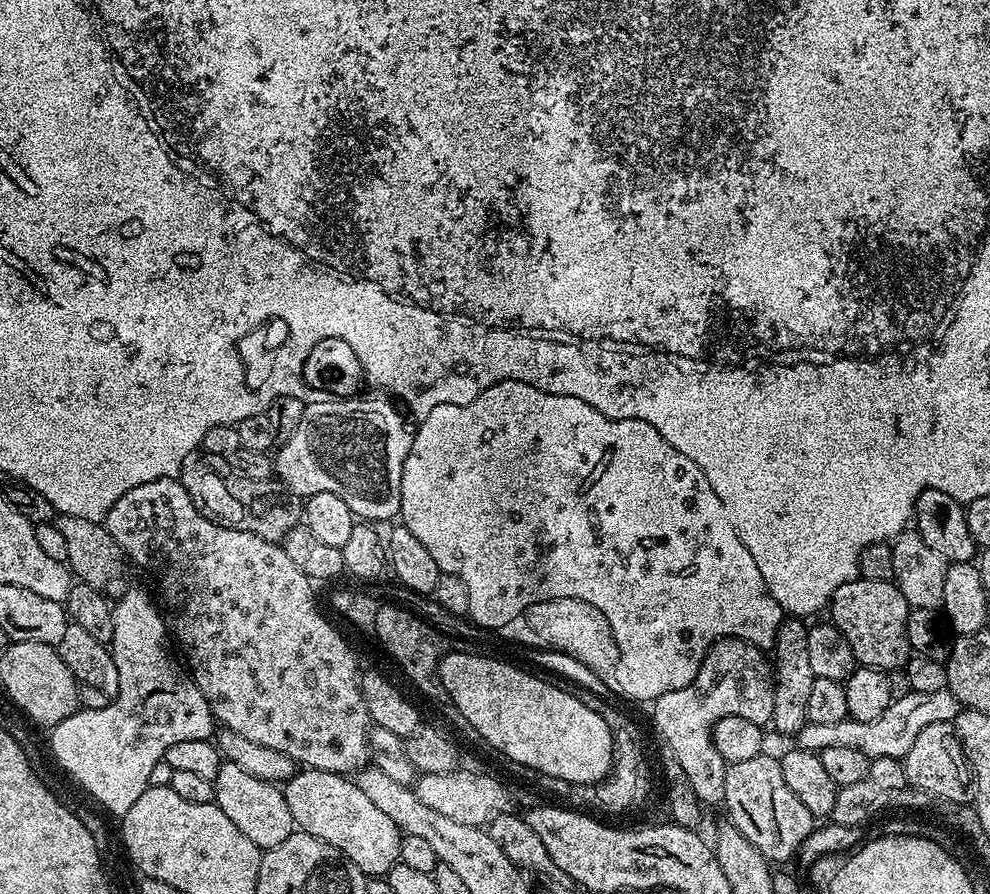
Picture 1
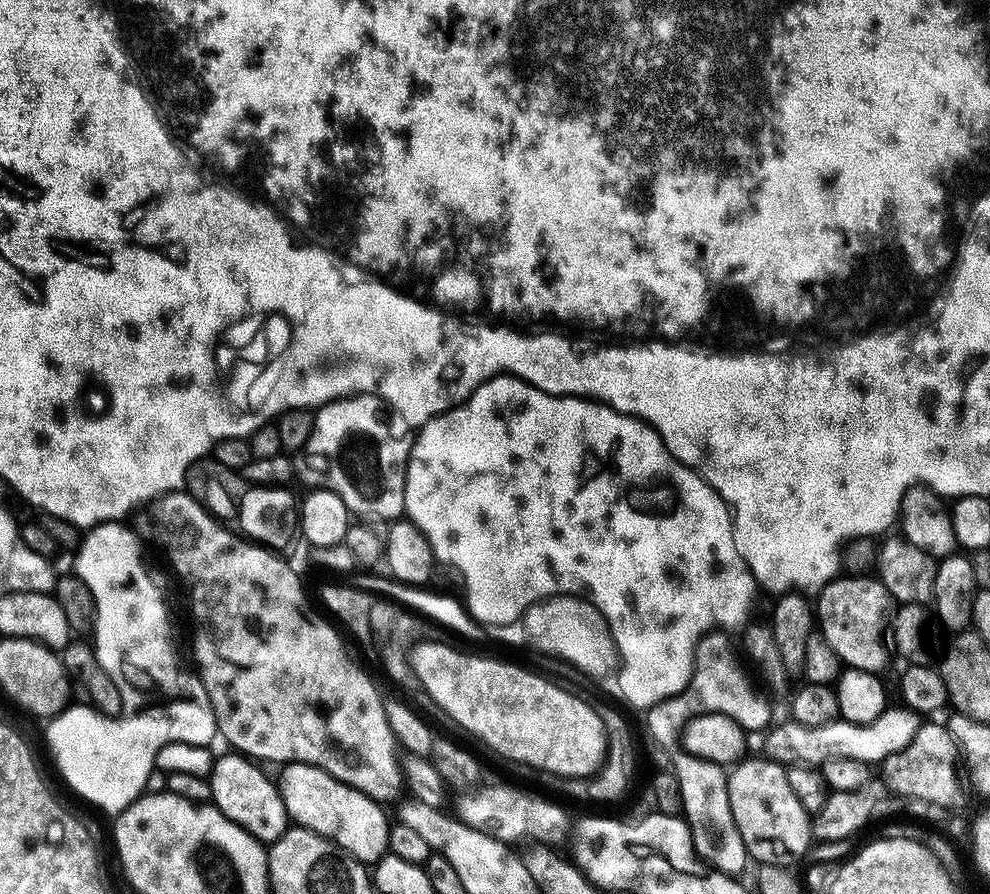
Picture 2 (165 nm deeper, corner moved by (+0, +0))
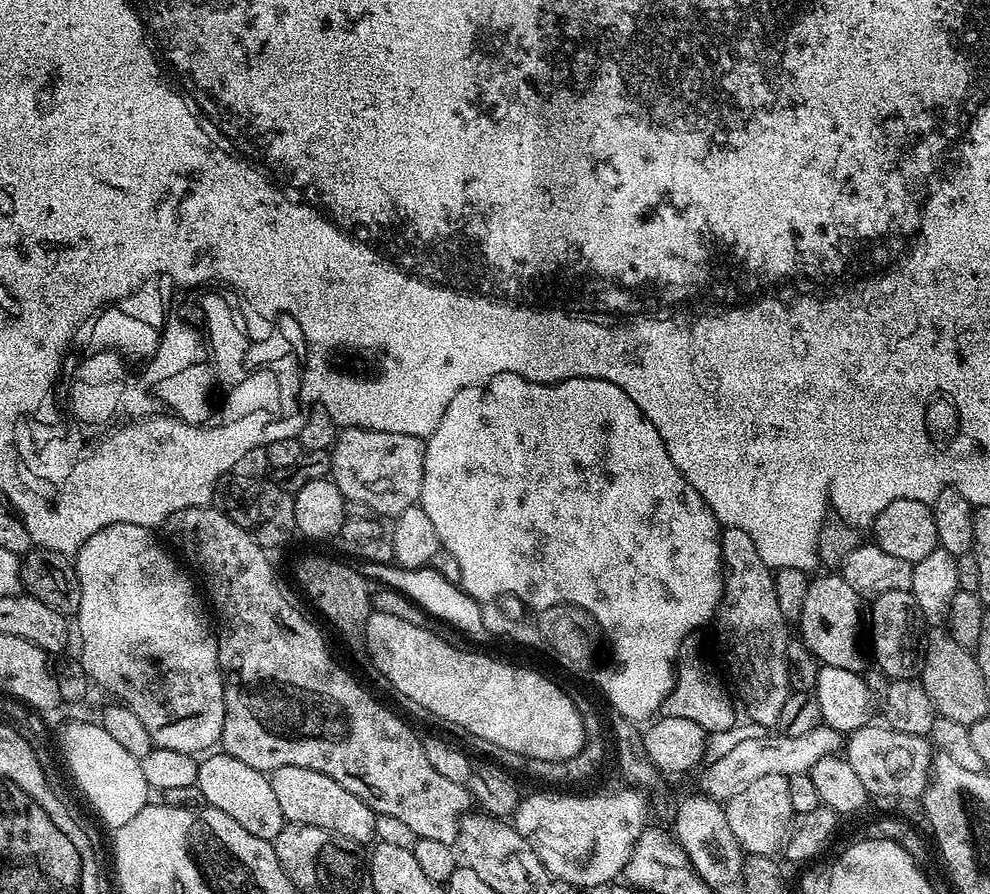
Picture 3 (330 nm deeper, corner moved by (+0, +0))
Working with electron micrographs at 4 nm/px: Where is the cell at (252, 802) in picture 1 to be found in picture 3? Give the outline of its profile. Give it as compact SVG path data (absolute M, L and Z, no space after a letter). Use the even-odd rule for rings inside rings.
M223 750L205 755L199 761L199 766L195 784L202 790L202 794L206 794L208 807L222 810L222 814L230 814L238 826L250 830L250 834L255 834L257 838L276 841L286 821L282 806L278 806L278 798L274 798L274 790L265 773L254 766L246 766L246 762L238 762L238 758Z

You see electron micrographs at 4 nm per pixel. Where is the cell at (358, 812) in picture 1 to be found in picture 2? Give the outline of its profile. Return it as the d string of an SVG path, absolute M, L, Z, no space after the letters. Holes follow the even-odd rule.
M286 764L279 772L280 797L293 825L309 828L332 840L365 866L375 865L388 852L390 819L380 809L383 808L381 801L370 799L357 788L334 779L326 770L309 764Z

